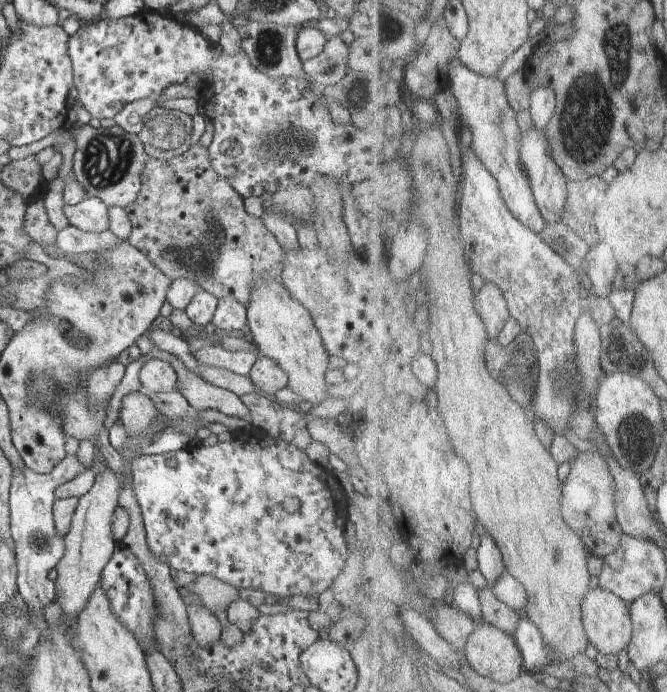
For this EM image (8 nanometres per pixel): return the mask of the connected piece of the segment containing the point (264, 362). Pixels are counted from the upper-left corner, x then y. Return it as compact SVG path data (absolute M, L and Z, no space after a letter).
M258 355L258 360L250 370L249 378L261 394L272 398L278 390L288 385L286 372L278 363L264 355Z

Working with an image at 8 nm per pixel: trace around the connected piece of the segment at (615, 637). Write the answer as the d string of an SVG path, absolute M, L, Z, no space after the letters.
M600 586L592 590L586 598L584 612L588 634L592 643L598 646L604 655L619 655L631 646L636 631L631 608L632 604L622 596Z

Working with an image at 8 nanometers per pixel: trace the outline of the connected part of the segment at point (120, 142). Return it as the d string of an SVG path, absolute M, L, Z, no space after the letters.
M81 125L76 128L76 147L74 175L88 196L98 198L107 207L122 209L136 200L141 190L140 176L149 158L138 135L128 134L117 125L113 128Z

